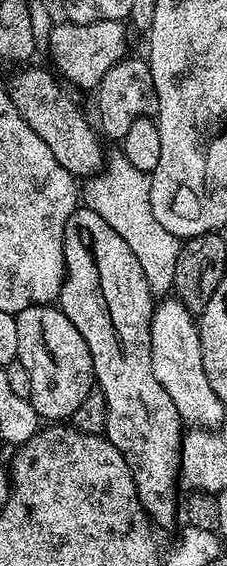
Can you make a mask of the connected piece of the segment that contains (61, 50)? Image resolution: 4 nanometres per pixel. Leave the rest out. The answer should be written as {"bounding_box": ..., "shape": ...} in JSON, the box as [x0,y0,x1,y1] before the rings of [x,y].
{"bounding_box":[48,20,127,91],"shape":[[[62,20],[50,34],[48,53],[54,61],[53,69],[63,79],[67,78],[82,90],[93,91],[104,80],[108,68],[117,64],[127,53],[126,26],[122,20],[100,20],[99,22],[71,22]]]}

